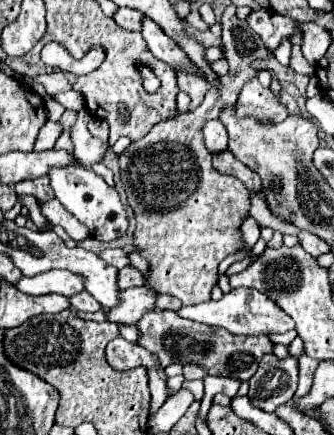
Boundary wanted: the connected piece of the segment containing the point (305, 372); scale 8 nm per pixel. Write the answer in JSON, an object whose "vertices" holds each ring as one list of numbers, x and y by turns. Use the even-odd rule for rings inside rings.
{"vertices":[[302,354,298,358,299,377,298,388,293,396,293,401,296,403,300,398,308,394,310,386,312,386,312,378,314,378,314,370,318,368,318,362,306,354]]}

